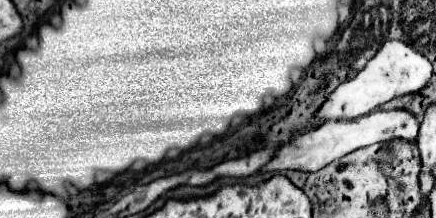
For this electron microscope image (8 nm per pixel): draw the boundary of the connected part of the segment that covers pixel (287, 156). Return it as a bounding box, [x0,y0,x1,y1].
[260,109,420,173]

